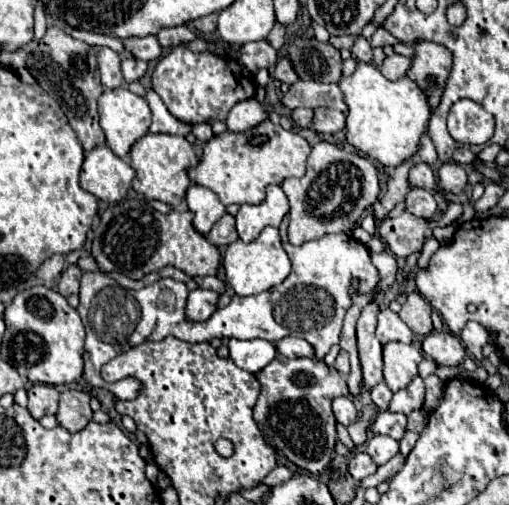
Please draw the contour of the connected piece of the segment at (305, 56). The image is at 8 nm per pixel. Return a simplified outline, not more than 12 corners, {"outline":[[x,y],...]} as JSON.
{"outline":[[295,38],[287,48],[301,80],[339,82],[341,56],[329,42]]}

